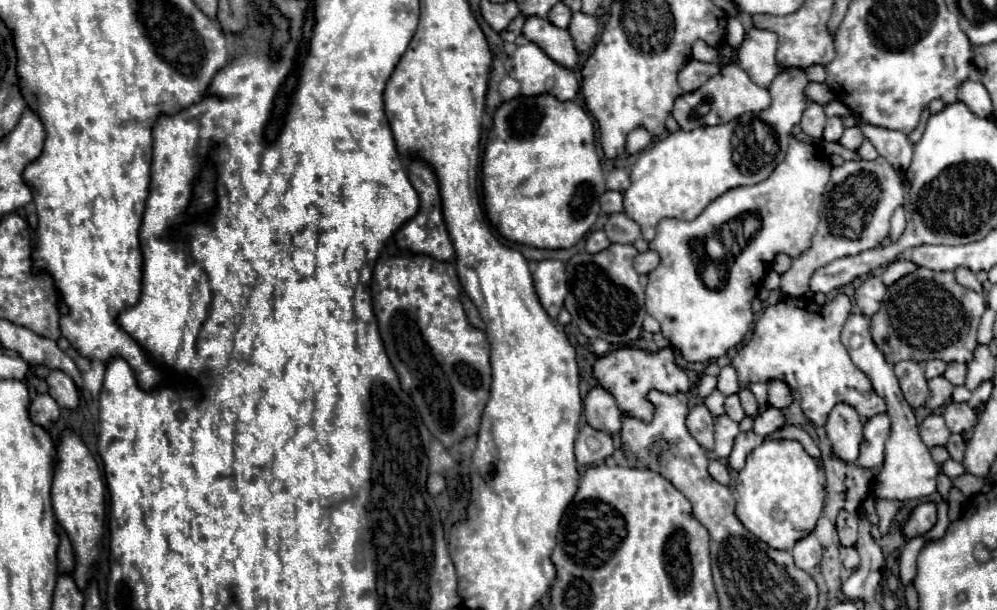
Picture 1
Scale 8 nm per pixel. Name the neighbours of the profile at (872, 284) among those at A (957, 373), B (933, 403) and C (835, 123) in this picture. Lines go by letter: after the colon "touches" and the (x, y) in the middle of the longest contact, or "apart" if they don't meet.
A: apart
B: apart
C: apart

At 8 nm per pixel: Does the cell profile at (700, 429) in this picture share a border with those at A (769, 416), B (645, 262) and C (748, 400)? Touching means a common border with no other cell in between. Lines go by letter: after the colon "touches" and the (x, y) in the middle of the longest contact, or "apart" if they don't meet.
A: apart
B: apart
C: apart

